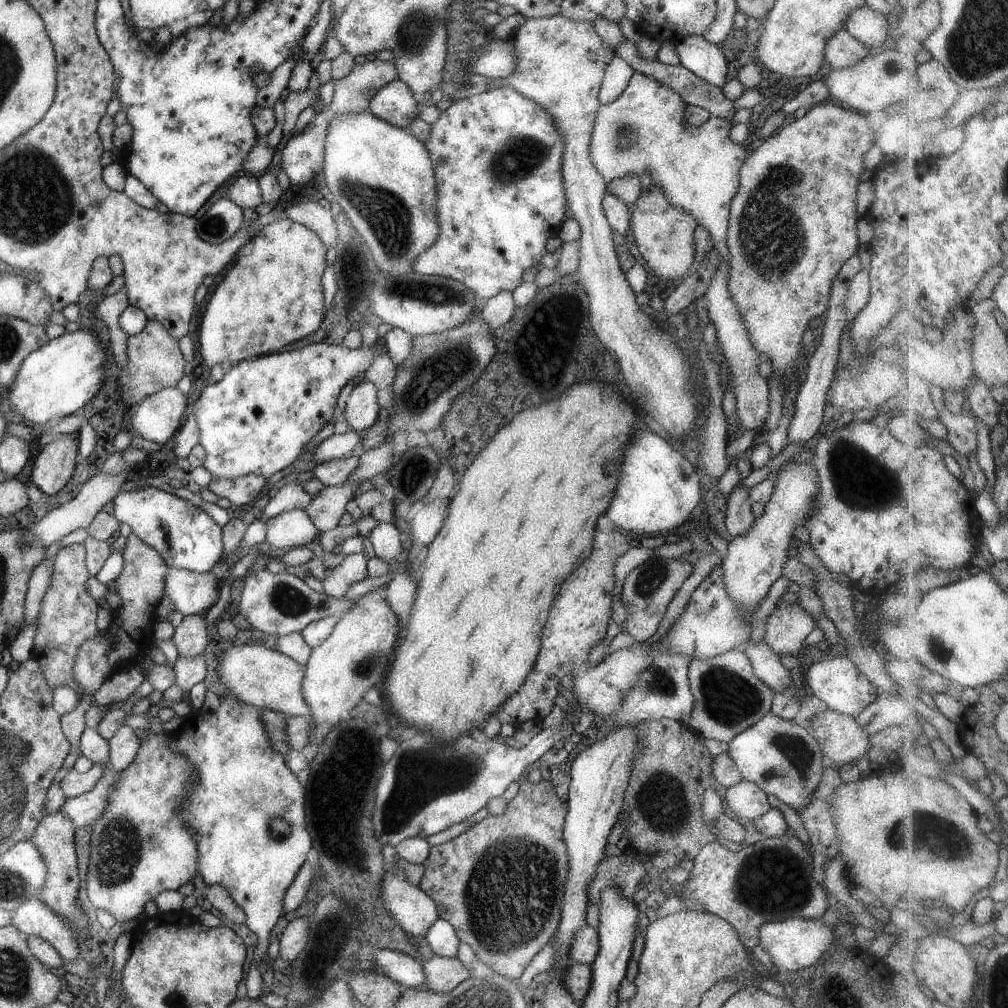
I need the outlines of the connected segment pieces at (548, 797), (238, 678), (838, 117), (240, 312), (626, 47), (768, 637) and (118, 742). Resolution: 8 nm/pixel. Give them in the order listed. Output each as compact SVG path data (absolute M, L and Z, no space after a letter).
M541 779L539 782L532 783L524 781L518 786L518 791L507 802L507 808L499 816L487 815L480 822L473 823L466 830L463 830L459 836L449 839L449 841L429 847L427 858L422 862L424 866L423 874L417 886L435 903L439 919L445 919L454 929L457 938L461 943L468 944L472 952L476 954L476 959L486 964L494 973L507 977L508 979L517 980L525 970L528 962L550 942L550 938L557 928L560 919L560 910L562 907L563 885L567 876L567 861L565 841L562 837L562 828L568 806L566 801L562 801L554 791L550 781Z
M262 644L239 645L223 653L215 668L219 682L241 702L259 710L282 712L286 717L310 716L310 708L302 695L305 665L263 647Z
M824 100L810 107L802 117L795 119L791 124L764 139L764 142L754 152L745 157L738 172L739 186L729 201L725 233L728 250L727 290L736 311L744 322L752 347L763 359L769 358L772 370L775 370L777 376L781 378L780 382L785 390L794 379L799 354L803 354L805 351L801 343L801 334L805 332L807 322L813 317L820 317L826 311L833 277L843 262L861 248L861 245L857 243L857 229L855 228L858 221L857 213L855 213L855 188L859 184L857 179L859 174L865 169L862 163L863 154L871 148L874 140L876 129L873 127L873 123L874 119L870 117L839 106L837 102Z
M283 218L283 220L273 220L271 224L267 224L261 227L255 234L246 241L246 244L242 246L242 251L235 254L232 262L226 268L225 276L223 280L220 280L215 286L214 293L211 292L207 304L205 304L205 310L203 310L203 316L201 316L201 322L199 322L199 354L203 358L203 362L207 368L212 367L214 364L223 364L225 360L235 364L245 359L254 359L255 357L266 355L269 353L276 353L281 351L286 344L291 344L296 340L302 339L307 336L310 332L313 332L322 321L325 313L324 300L322 295L322 274L325 264L326 248L322 245L322 242L318 239L312 230L301 226L291 219Z
M625 38L613 49L613 51L619 58L628 62L634 72L637 71L638 73L651 77L659 84L676 92L686 105L702 108L706 110L710 116L719 117L731 123L731 117L734 114L732 102L725 98L725 95L722 93L722 87L713 85L703 75L693 74L681 65L669 66L656 60L644 60L642 56L639 56L636 44L625 40Z
M798 603L781 606L766 618L762 641L777 655L797 655L805 636L815 627L814 618Z
M121 725L110 737L106 737L108 764L116 773L122 771L133 760L134 754L140 745L133 730L127 725Z

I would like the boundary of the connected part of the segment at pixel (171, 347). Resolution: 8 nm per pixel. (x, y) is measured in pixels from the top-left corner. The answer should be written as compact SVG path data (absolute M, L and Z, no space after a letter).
M148 320L147 324L134 335L126 339L127 365L120 368L119 386L121 386L121 398L129 402L128 410L135 408L143 397L153 394L165 387L175 387L183 374L185 360L179 350L177 341L167 334L161 324Z

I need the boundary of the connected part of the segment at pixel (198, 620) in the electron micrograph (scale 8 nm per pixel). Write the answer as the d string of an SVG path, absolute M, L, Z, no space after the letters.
M199 613L183 615L181 622L174 627L172 635L177 656L190 657L203 653L207 644L205 628L205 619Z

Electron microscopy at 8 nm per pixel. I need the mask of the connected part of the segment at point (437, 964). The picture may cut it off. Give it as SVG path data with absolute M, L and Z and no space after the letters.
M433 955L421 964L425 973L423 988L433 992L449 992L471 976L471 970L463 966L457 956L438 957Z

